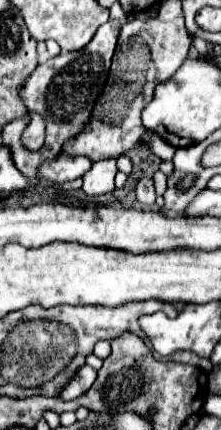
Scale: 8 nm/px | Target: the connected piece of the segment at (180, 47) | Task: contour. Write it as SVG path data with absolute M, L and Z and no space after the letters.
M131 19L121 27L117 51L113 55L113 65L109 69L107 85L95 101L89 121L69 143L63 145L65 155L85 155L91 161L117 159L127 151L133 151L141 145L143 135L149 135L149 151L163 161L171 161L175 147L167 145L161 137L155 137L149 129L143 129L141 111L151 101L155 87L167 79L183 65L189 57L191 37L187 33L147 33L147 21Z

